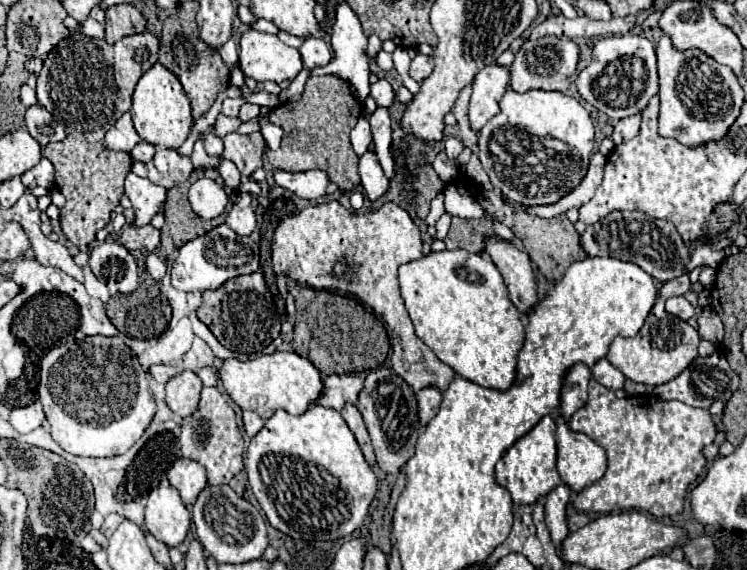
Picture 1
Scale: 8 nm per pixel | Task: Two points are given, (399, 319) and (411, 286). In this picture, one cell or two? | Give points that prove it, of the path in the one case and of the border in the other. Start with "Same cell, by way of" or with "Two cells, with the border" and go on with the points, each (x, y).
Two cells, with the border (423, 255), (418, 260), (411, 260), (409, 263), (400, 265), (400, 289), (403, 302), (410, 314), (411, 322), (414, 324), (416, 335), (438, 358)

